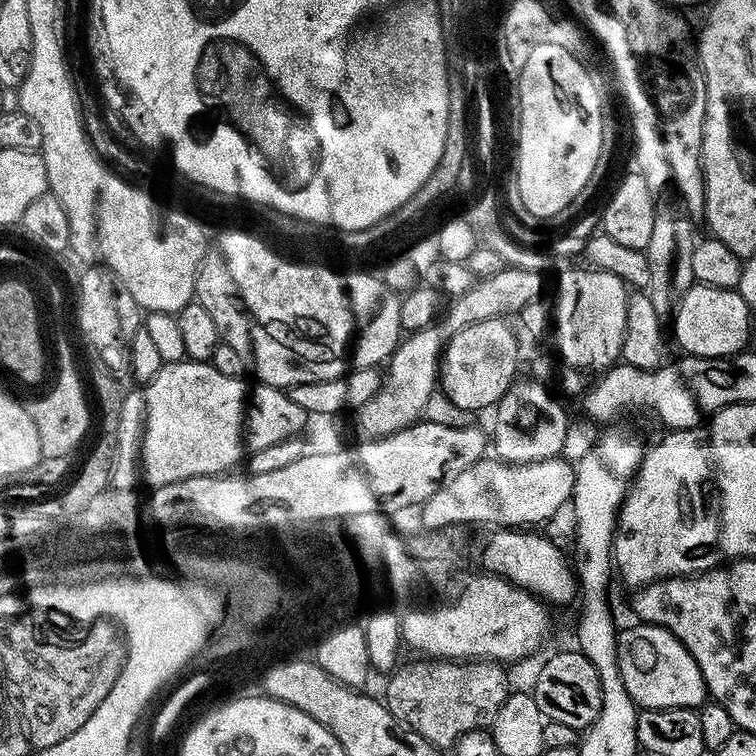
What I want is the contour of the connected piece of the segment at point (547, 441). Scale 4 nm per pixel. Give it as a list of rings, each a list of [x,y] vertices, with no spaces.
[[[535,378],[527,379],[517,379],[508,387],[499,404],[495,405],[496,425],[493,426],[492,432],[490,428],[490,444],[493,449],[496,447],[495,455],[512,465],[538,463],[559,457],[564,450],[566,430],[570,423],[570,415],[568,416],[567,410],[548,393],[549,385]]]

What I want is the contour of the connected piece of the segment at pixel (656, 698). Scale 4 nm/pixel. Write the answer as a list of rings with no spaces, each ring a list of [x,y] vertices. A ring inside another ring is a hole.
[[[643,622],[633,623],[633,628],[628,628],[619,633],[616,637],[616,657],[618,658],[618,670],[622,674],[622,686],[626,686],[626,694],[641,709],[645,708],[695,708],[699,709],[706,700],[706,689],[702,670],[698,662],[682,646],[674,634],[670,634],[665,628],[660,628],[657,624],[646,624]]]

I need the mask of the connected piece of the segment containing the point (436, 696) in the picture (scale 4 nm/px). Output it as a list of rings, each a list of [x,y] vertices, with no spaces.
[[[420,662],[397,667],[387,677],[388,685],[384,688],[382,699],[388,705],[390,714],[398,718],[407,728],[413,728],[426,742],[438,750],[451,749],[470,730],[488,728],[498,714],[502,702],[510,694],[508,680],[499,663],[496,662]]]

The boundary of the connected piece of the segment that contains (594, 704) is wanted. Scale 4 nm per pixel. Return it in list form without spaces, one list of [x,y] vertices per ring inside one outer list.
[[[579,650],[571,651],[550,657],[541,666],[540,673],[536,676],[536,685],[531,685],[530,691],[538,702],[538,710],[542,710],[545,721],[553,720],[577,730],[587,730],[602,710],[600,675]]]

